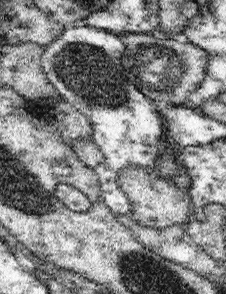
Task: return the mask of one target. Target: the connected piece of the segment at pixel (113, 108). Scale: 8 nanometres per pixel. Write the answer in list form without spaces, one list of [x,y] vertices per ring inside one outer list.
[[[74,24],[65,26],[63,33],[46,46],[41,57],[41,65],[45,70],[46,78],[55,86],[61,99],[75,106],[90,120],[94,129],[93,141],[104,155],[104,161],[95,167],[101,188],[100,198],[118,218],[123,216],[131,218],[129,198],[117,184],[119,171],[129,165],[135,165],[135,163],[139,167],[144,167],[149,173],[156,171],[155,159],[159,155],[158,137],[162,134],[161,116],[157,115],[156,105],[141,93],[139,87],[127,75],[122,58],[125,50],[125,44],[120,40],[118,34],[101,28],[97,29],[91,25]]]

